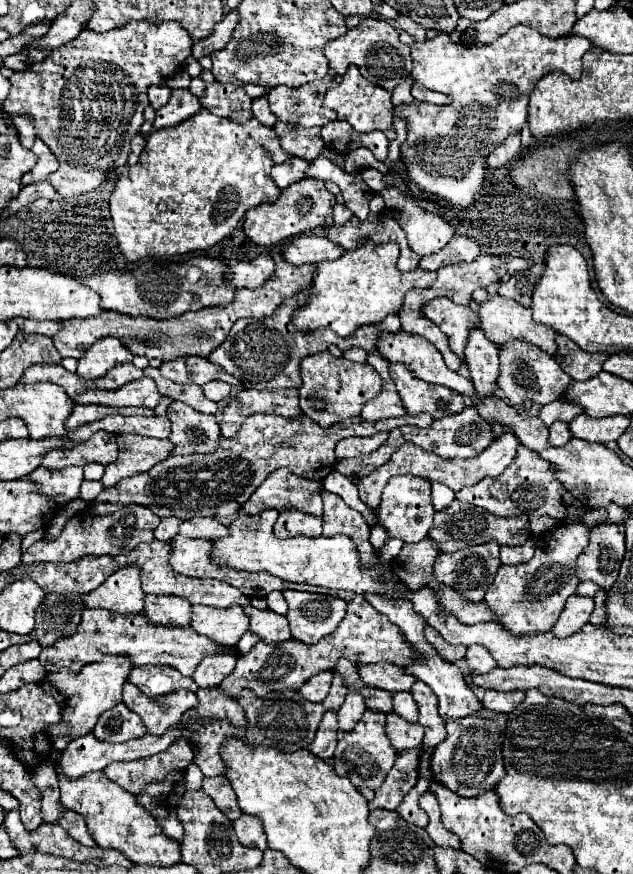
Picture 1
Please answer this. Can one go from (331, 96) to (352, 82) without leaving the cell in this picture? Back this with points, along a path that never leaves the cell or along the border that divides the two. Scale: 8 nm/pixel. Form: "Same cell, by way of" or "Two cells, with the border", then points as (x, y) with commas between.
Same cell, by way of (341, 91)

